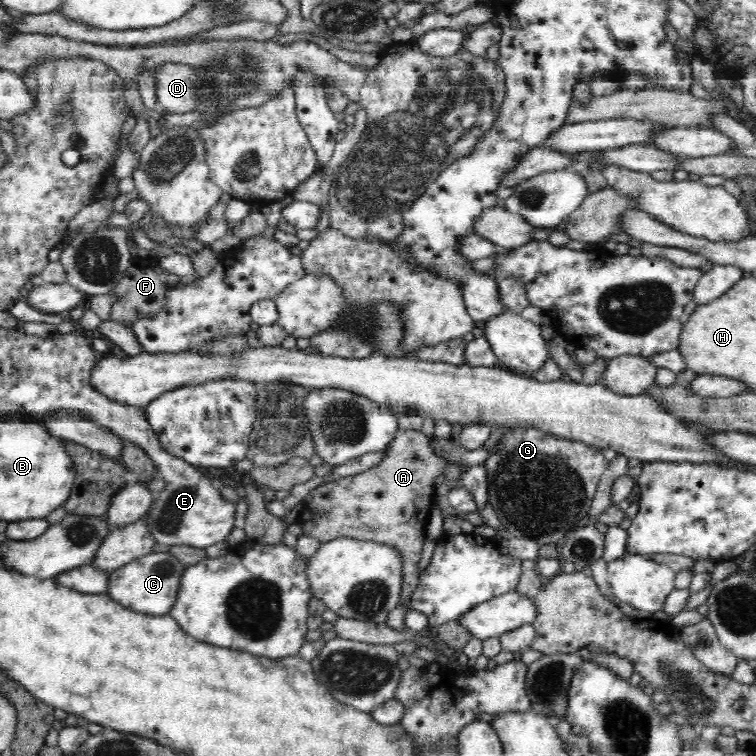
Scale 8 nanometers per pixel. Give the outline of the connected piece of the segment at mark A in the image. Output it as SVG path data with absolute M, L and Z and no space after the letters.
M400 428L388 444L386 458L374 468L369 468L366 472L361 472L354 476L339 478L333 482L328 482L319 486L312 492L312 502L305 506L298 519L302 527L302 535L310 536L321 544L336 540L336 536L356 536L356 540L372 541L380 540L380 544L396 544L400 548L403 560L404 592L401 592L401 604L410 610L410 600L412 592L419 584L419 564L422 558L423 529L428 526L430 514L434 508L436 499L434 480L439 474L443 474L447 461L431 449L429 439L422 431Z

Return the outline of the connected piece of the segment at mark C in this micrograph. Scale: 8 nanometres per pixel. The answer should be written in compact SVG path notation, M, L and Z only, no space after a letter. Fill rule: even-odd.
M148 553L111 573L107 595L124 608L146 615L168 615L178 598L180 580L188 566L182 565L177 558L168 553Z

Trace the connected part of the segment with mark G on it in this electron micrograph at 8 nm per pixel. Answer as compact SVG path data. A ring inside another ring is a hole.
M507 427L502 434L502 438L496 443L495 451L485 460L484 465L486 467L487 478L487 495L489 498L490 505L494 509L497 519L501 522L501 529L508 531L510 537L517 537L520 539L533 539L538 542L538 545L548 545L549 543L555 544L558 538L565 538L574 529L581 528L586 521L586 514L589 512L590 505L603 472L607 470L608 464L615 458L617 452L614 452L612 448L594 447L580 441L573 441L557 436L551 435L550 433L541 431L536 428L512 428Z

